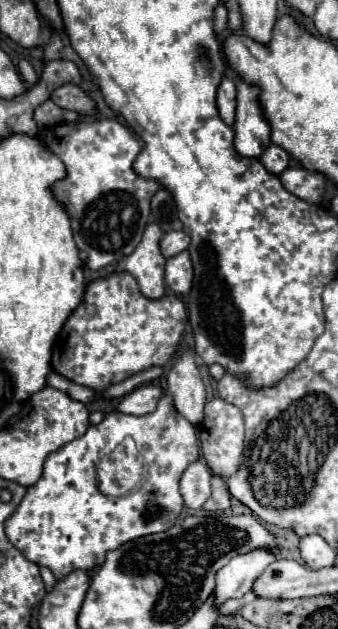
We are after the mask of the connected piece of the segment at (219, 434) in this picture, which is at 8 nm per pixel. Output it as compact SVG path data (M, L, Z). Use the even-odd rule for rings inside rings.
M213 398L211 402L205 404L205 420L203 426L199 428L199 438L201 438L201 454L205 456L207 466L211 468L213 474L227 478L239 468L239 460L243 454L243 414L237 406L225 402L223 398Z

